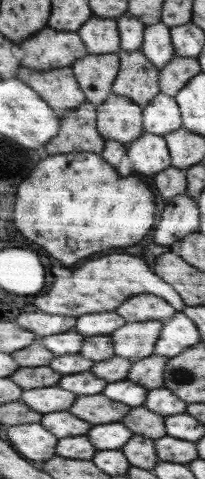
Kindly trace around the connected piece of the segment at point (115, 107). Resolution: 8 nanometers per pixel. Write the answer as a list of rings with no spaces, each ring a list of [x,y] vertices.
[[[113,94],[109,103],[97,106],[97,127],[105,139],[121,141],[128,145],[144,135],[143,109],[132,99]]]

